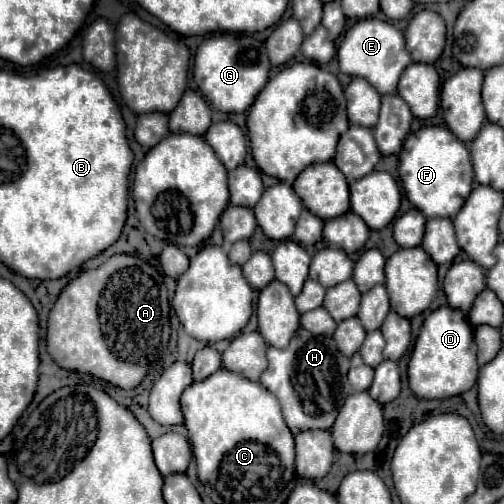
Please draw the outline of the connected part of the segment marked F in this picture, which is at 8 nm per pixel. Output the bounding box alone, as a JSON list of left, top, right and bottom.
[399,126,473,218]

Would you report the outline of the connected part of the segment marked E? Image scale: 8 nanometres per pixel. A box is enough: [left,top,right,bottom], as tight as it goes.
[337,18,413,94]

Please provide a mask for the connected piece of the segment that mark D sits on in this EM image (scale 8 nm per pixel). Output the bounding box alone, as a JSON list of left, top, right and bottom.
[409,306,477,398]

